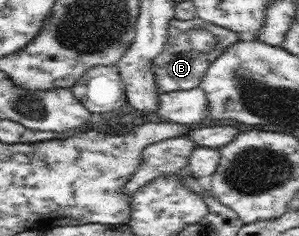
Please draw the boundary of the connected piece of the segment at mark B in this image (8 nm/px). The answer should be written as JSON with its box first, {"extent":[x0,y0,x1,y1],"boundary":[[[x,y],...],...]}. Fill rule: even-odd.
{"extent":[152,17,238,93],"boundary":[[[173,17],[169,23],[168,41],[164,43],[164,50],[152,63],[152,72],[154,72],[154,78],[156,78],[156,87],[158,93],[168,93],[171,91],[188,90],[201,85],[202,79],[206,74],[206,71],[211,67],[211,64],[223,55],[232,45],[238,43],[238,34],[231,29],[208,23],[198,17],[190,19],[188,21],[182,21],[176,17]],[[207,28],[212,33],[212,36],[216,38],[216,47],[210,49],[208,53],[196,53],[192,47],[190,47],[190,41],[188,41],[188,35],[193,29]]]}

